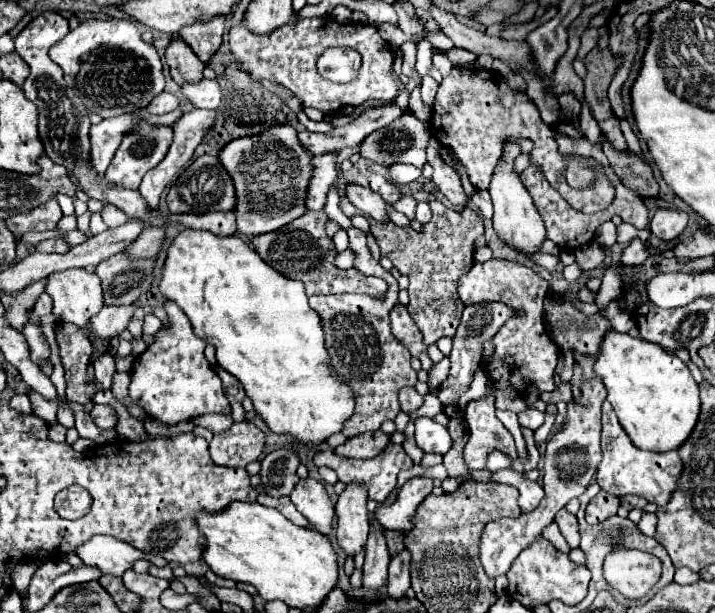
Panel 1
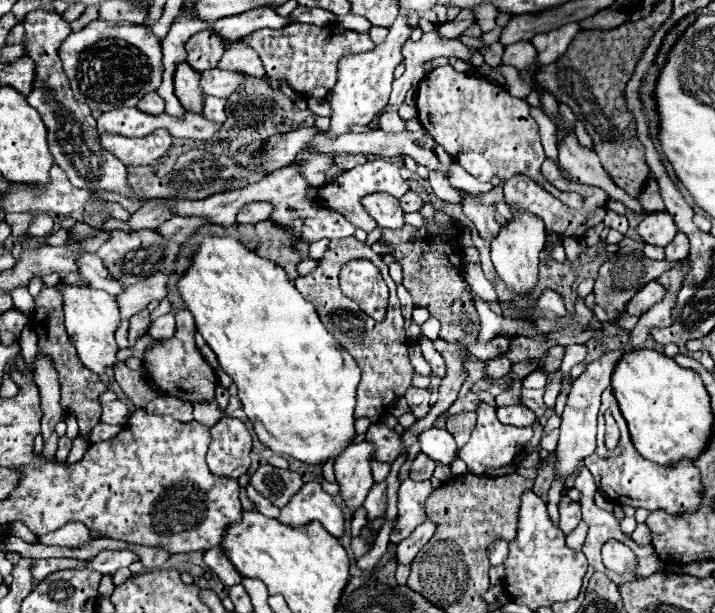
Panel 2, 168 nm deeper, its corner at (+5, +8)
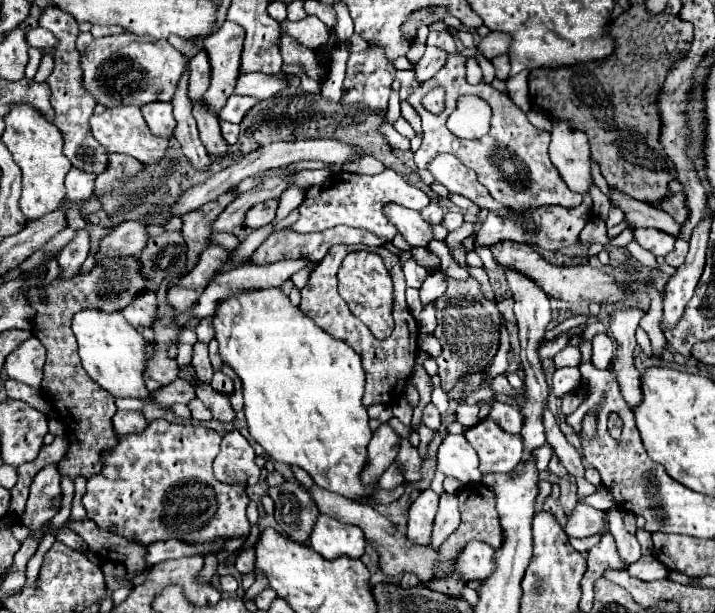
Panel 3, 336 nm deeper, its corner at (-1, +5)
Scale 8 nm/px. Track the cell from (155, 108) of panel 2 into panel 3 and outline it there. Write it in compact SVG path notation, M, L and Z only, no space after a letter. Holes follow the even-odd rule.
M150 102L150 104L142 106L142 114L144 114L144 120L148 122L150 130L156 136L172 138L176 120L172 116L172 106L168 102Z

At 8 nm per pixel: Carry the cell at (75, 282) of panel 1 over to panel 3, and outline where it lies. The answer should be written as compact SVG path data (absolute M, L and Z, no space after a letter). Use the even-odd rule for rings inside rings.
M84 308L72 318L72 332L78 340L82 366L88 376L96 380L112 396L130 396L130 398L148 398L144 384L144 344L146 338L136 332L120 312L104 312L100 308Z

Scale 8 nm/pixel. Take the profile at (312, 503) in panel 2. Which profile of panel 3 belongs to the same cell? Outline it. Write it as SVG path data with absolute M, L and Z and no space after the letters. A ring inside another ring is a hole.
M318 512L318 518L306 544L328 560L342 554L350 558L360 558L364 554L362 530L358 530L358 526L344 524L338 518L324 512Z

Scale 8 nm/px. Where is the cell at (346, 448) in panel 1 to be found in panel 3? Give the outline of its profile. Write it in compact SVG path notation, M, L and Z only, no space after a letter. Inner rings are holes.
M400 440L400 450L396 456L396 466L402 472L406 482L418 482L420 480L420 466L422 466L422 458L418 454L418 450L406 440Z

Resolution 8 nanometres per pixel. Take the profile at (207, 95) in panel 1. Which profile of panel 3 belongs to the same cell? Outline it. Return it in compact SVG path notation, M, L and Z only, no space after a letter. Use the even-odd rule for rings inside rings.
M250 72L250 74L240 74L236 84L234 84L234 94L244 94L244 96L254 96L260 100L272 98L276 92L286 88L286 78L284 76L270 76L262 72Z

